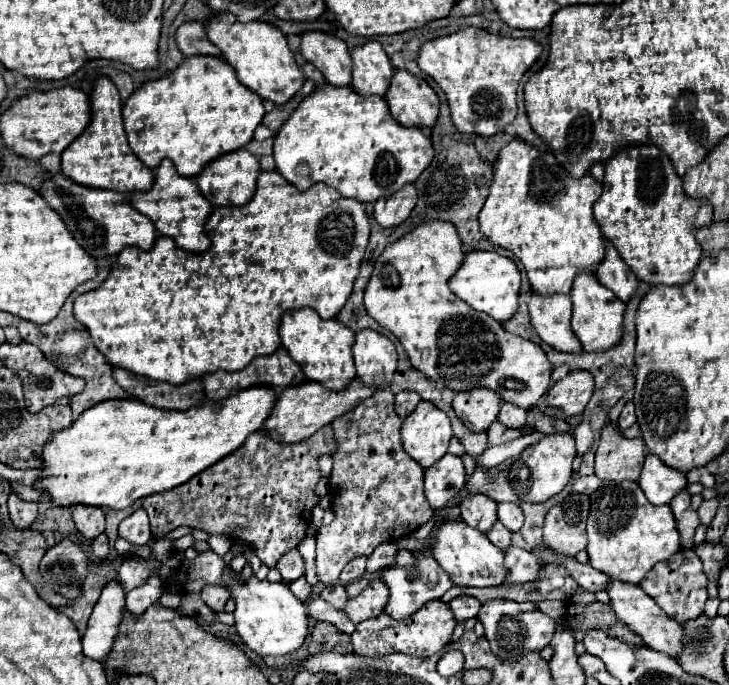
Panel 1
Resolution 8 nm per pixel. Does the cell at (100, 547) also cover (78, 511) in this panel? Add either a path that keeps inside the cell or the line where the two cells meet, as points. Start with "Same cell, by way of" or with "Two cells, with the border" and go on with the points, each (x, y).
Two cells, with the border (90, 542), (93, 539), (96, 539), (99, 535), (101, 535), (101, 533), (105, 532)

